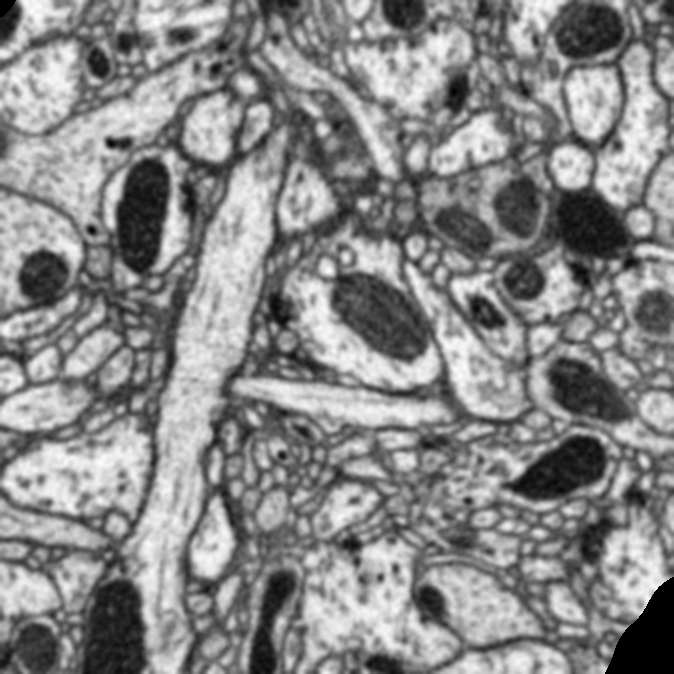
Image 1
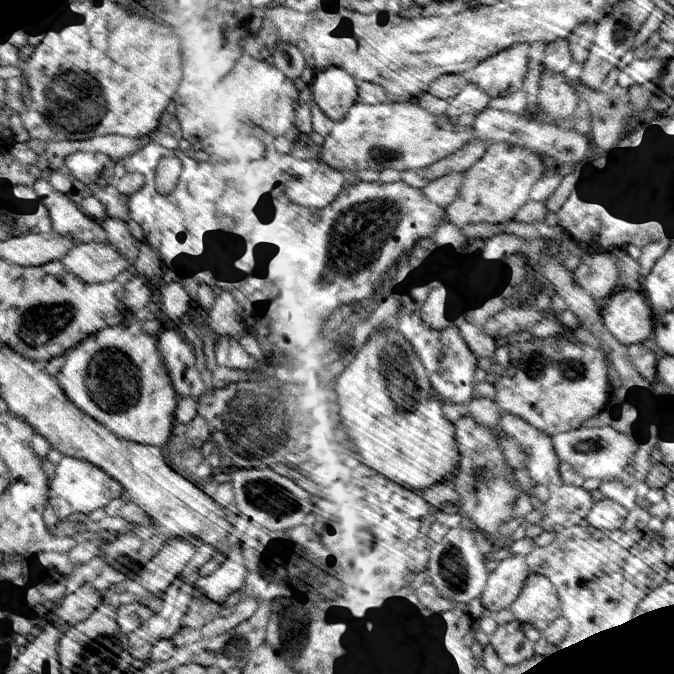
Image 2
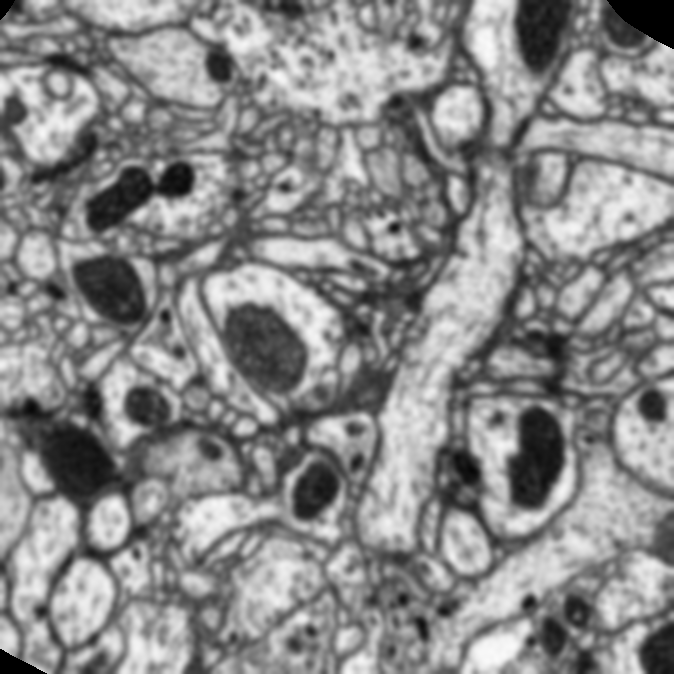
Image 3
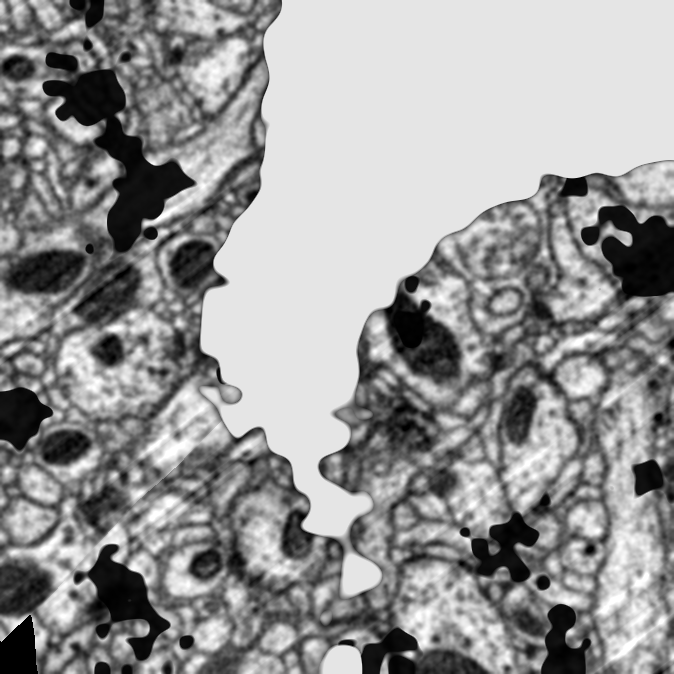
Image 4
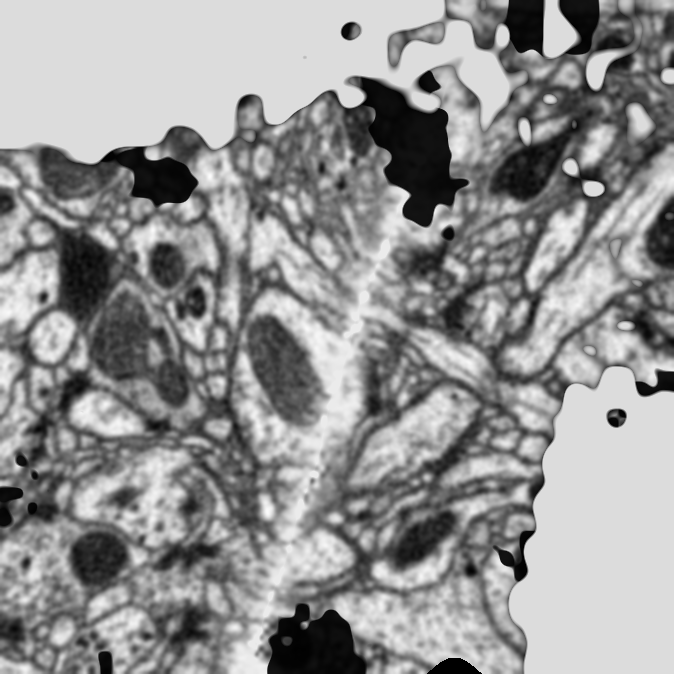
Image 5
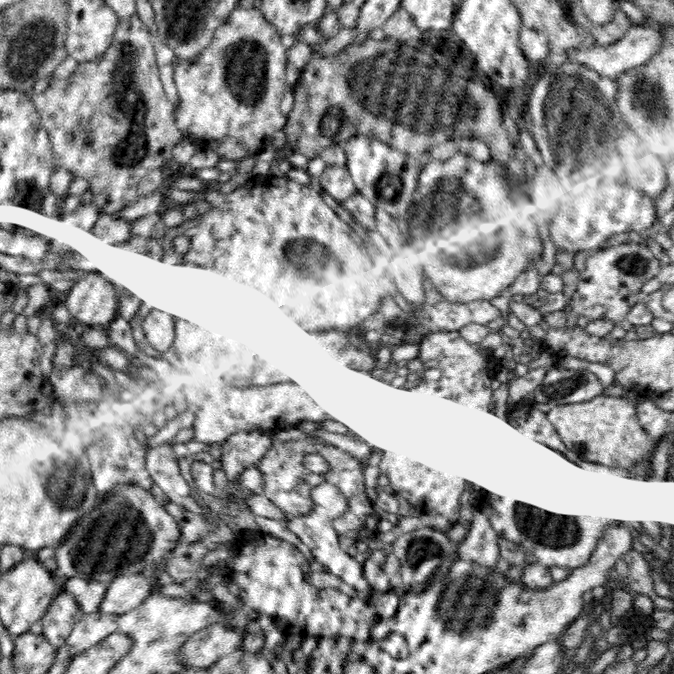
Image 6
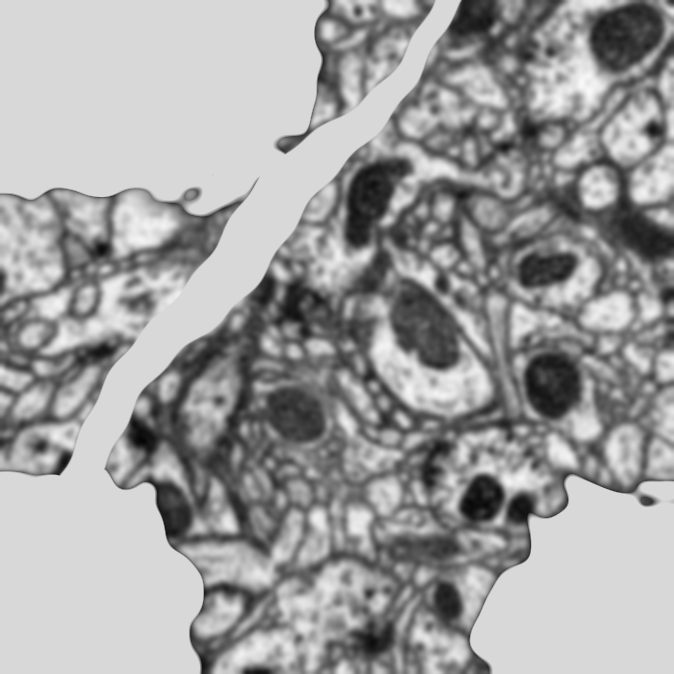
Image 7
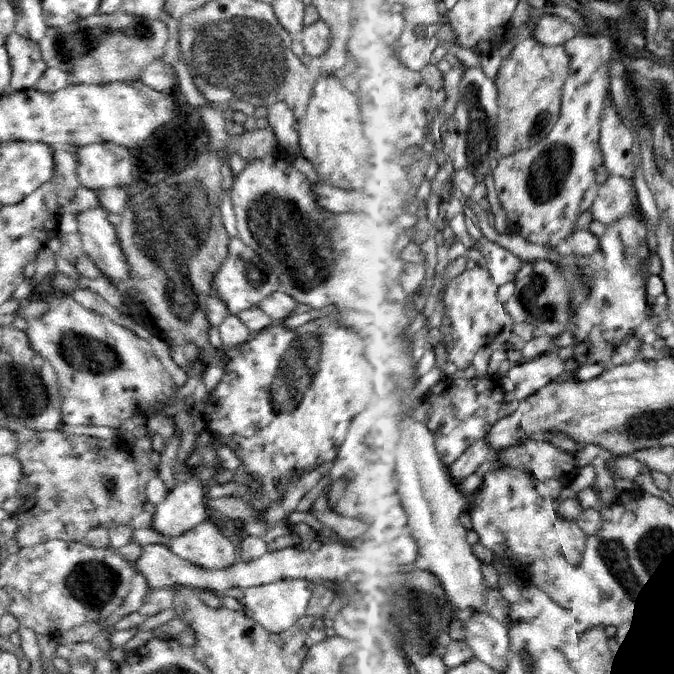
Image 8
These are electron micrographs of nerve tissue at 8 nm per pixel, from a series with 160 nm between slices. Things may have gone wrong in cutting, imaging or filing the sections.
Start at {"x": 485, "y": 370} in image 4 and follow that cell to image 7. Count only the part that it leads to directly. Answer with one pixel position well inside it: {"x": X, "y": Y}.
{"x": 375, "y": 194}

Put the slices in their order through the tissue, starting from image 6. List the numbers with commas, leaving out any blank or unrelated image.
6, 8, 5, 1, 3, 7, 2, 4

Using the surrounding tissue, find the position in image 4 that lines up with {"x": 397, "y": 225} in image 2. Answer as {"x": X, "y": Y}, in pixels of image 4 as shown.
{"x": 439, "y": 406}

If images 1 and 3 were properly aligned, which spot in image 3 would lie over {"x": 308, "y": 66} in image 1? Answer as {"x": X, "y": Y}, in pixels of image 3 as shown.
{"x": 385, "y": 587}

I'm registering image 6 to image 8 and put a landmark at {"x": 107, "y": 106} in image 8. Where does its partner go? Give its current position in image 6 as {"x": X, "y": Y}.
{"x": 483, "y": 2}

